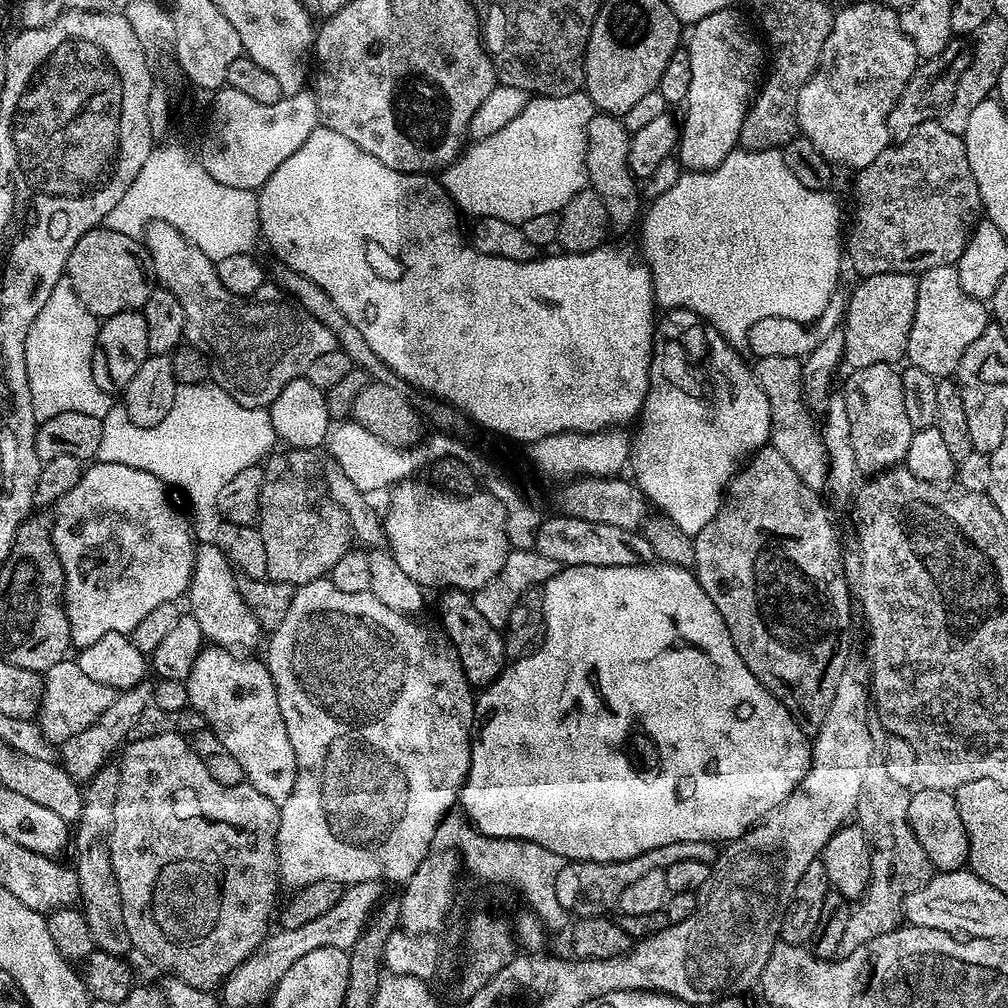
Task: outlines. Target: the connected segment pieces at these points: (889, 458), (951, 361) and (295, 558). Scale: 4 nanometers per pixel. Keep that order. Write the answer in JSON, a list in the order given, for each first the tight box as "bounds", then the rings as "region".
[{"bounds":[842,364,914,474],"region":[[[875,364],[853,368],[847,374],[848,381],[844,384],[842,395],[846,414],[850,417],[850,438],[854,442],[857,473],[879,474],[903,465],[914,429],[910,417],[906,415],[900,372],[891,364]]]},{"bounds":[906,266,990,378],"region":[[[938,266],[917,279],[918,302],[914,306],[914,322],[910,326],[906,360],[918,370],[937,378],[955,377],[970,342],[990,326],[990,312],[985,301],[975,300],[959,285],[956,266]]]},{"bounds":[258,447,354,586],"region":[[[291,447],[285,451],[277,451],[267,457],[263,465],[258,527],[262,534],[262,543],[266,545],[267,579],[299,586],[325,579],[331,573],[334,562],[338,562],[338,558],[342,558],[342,554],[353,547],[354,537],[350,530],[350,518],[346,518],[346,510],[342,510],[338,502],[331,500],[328,491],[324,489],[324,481],[321,479],[322,464],[319,459],[316,461],[317,453]]]}]

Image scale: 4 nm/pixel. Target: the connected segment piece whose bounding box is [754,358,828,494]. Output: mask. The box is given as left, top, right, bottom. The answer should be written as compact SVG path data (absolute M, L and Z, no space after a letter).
M759 358L755 361L754 371L756 374L756 381L758 386L762 386L762 394L766 394L766 402L770 402L770 422L772 423L772 434L770 437L771 447L778 450L778 454L782 454L782 458L786 458L786 462L790 462L790 466L794 466L794 470L798 474L798 478L802 478L802 482L806 482L806 486L810 486L810 490L814 490L817 494L823 493L828 486L828 463L826 461L826 453L824 450L824 441L821 433L812 425L813 413L809 411L804 403L804 370L800 360L794 358Z

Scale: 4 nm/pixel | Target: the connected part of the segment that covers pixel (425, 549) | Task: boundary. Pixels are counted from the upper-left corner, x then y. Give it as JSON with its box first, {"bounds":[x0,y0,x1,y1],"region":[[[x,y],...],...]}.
{"bounds":[383,479,510,593],"region":[[[419,479],[404,480],[391,489],[388,509],[383,509],[384,533],[388,539],[386,548],[391,552],[394,562],[402,566],[402,571],[425,590],[447,590],[461,588],[471,593],[484,588],[506,562],[510,551],[508,542],[508,511],[504,503],[491,491],[479,490],[469,496],[453,496],[443,492],[431,483],[419,484]]]}

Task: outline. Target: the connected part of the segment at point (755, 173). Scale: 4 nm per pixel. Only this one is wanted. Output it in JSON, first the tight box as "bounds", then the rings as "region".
{"bounds":[639,148,842,350],"region":[[[767,148],[757,152],[737,150],[731,152],[723,162],[709,172],[681,171],[674,186],[657,200],[651,201],[642,216],[644,229],[640,232],[639,247],[642,249],[644,263],[652,272],[652,294],[656,297],[657,305],[664,310],[685,308],[698,314],[710,326],[714,326],[714,330],[718,330],[722,338],[726,338],[731,348],[737,350],[747,345],[750,326],[754,326],[754,322],[762,322],[762,318],[794,318],[794,322],[811,324],[820,317],[822,310],[826,310],[826,302],[830,302],[830,298],[838,290],[839,284],[836,283],[840,280],[842,224],[840,228],[840,208],[832,194],[828,190],[815,192],[802,186],[802,182],[798,182],[798,178],[790,174],[790,166],[786,166],[783,151],[779,148]]]}

